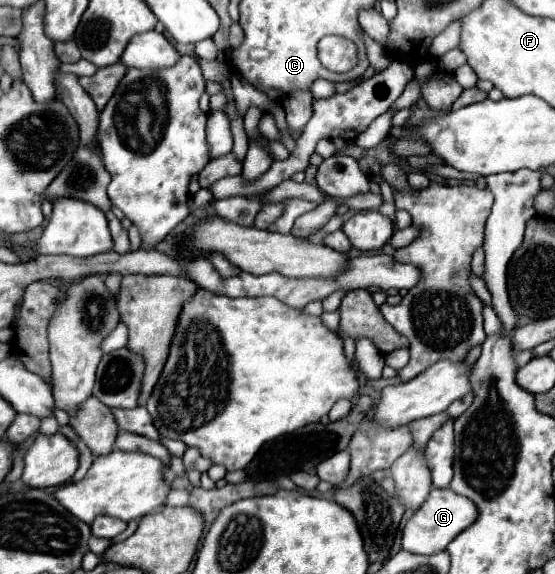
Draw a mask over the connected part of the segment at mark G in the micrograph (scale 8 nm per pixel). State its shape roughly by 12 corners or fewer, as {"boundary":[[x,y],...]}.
{"boundary":[[432,489],[402,549],[440,553],[474,519],[472,501]]}

